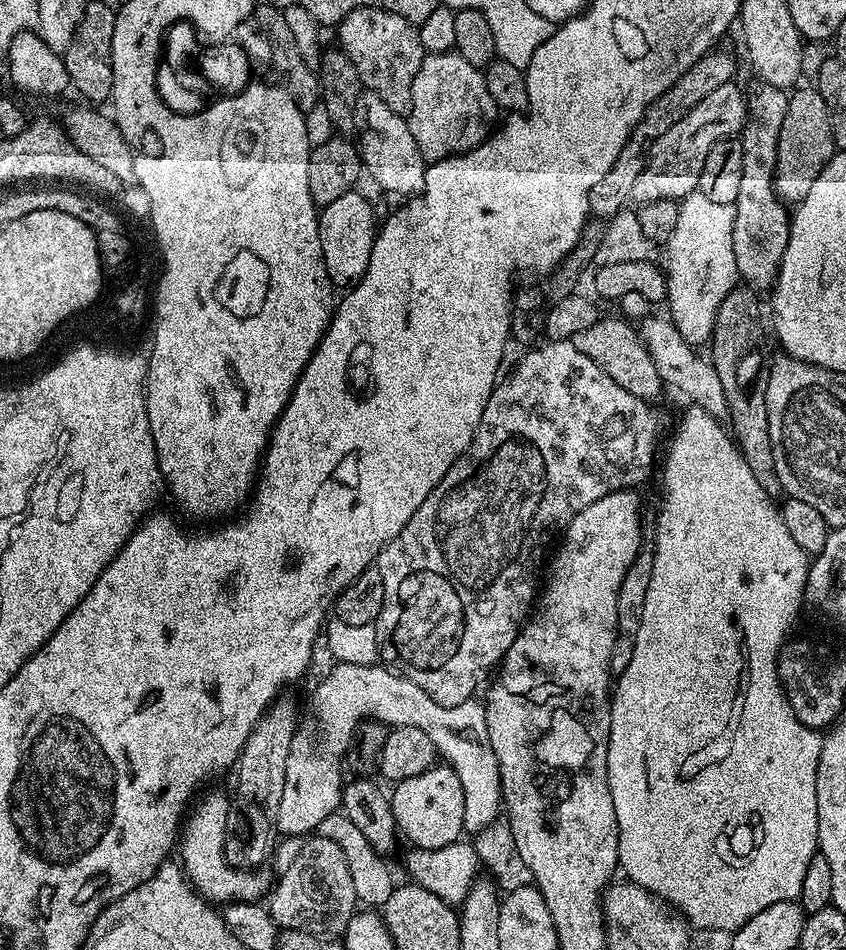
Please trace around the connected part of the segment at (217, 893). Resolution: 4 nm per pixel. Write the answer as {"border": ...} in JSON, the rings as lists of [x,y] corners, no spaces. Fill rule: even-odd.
{"border":[[[212,792],[200,805],[197,803],[187,813],[178,837],[178,860],[189,884],[213,905],[260,902],[269,895],[273,887],[273,873],[264,872],[268,870],[229,868],[224,861],[224,820],[228,817],[228,801],[229,797],[225,793],[223,796],[220,792]]]}

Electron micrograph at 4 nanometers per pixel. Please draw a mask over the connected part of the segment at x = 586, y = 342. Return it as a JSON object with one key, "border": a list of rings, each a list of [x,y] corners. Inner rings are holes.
{"border":[[[617,319],[596,320],[594,326],[588,327],[587,330],[578,330],[578,334],[572,336],[571,342],[578,346],[578,350],[582,350],[582,354],[586,354],[598,366],[602,366],[602,370],[610,374],[610,378],[614,378],[618,386],[622,386],[622,390],[630,390],[630,394],[638,398],[656,402],[660,396],[660,388],[662,389],[658,366],[654,366],[654,358],[641,342],[639,331],[628,320]]]}

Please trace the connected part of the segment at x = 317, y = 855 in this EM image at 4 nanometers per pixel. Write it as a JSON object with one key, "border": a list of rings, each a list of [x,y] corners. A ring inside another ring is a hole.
{"border":[[[317,834],[305,839],[290,868],[275,881],[266,907],[281,930],[293,928],[317,934],[343,933],[357,911],[358,901],[342,846],[336,840]]]}

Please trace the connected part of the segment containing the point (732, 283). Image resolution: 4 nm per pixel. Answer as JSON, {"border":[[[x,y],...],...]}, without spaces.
{"border":[[[699,190],[679,201],[678,226],[666,245],[668,268],[666,285],[667,315],[672,325],[693,346],[707,345],[712,339],[712,326],[718,306],[732,288],[737,287],[738,273],[734,262],[735,204],[710,202]]]}

